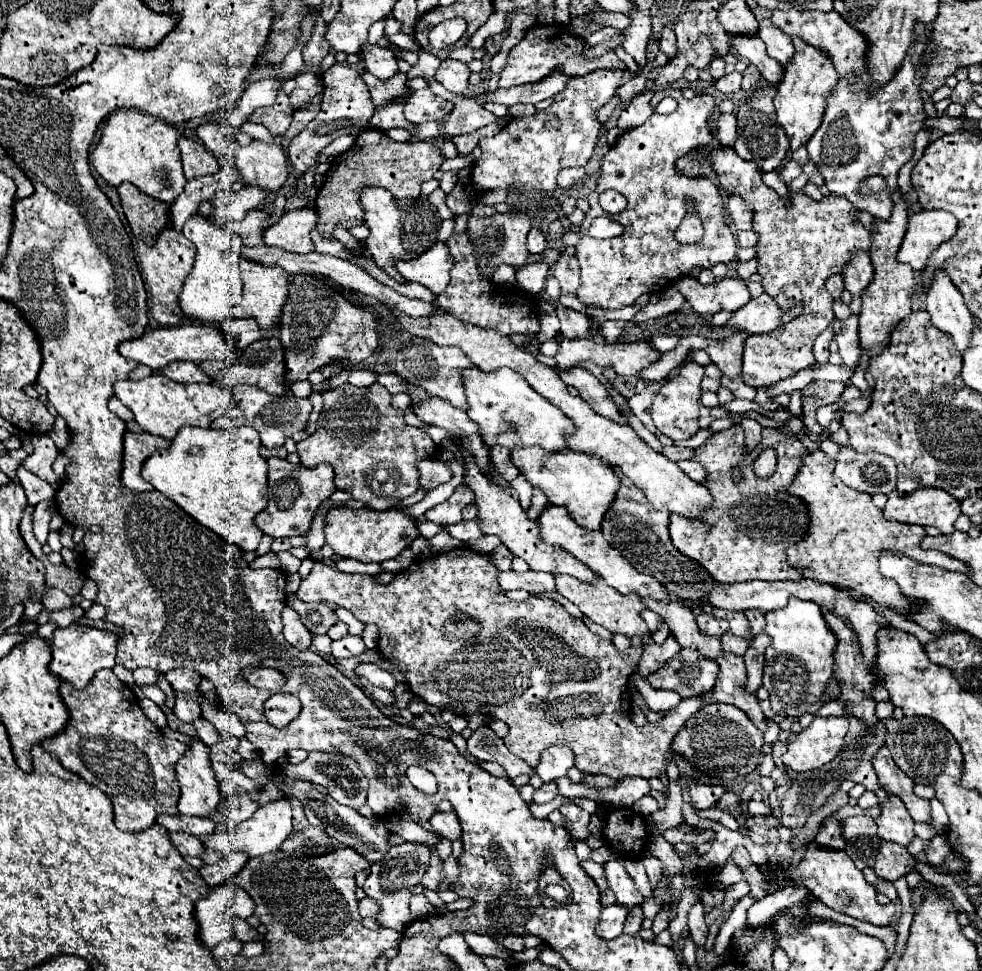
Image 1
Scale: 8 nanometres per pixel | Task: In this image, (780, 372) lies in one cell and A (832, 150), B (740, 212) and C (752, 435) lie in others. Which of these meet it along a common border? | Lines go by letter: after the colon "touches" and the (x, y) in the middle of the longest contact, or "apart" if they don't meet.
A: touches (847, 198)
B: touches (748, 205)
C: apart

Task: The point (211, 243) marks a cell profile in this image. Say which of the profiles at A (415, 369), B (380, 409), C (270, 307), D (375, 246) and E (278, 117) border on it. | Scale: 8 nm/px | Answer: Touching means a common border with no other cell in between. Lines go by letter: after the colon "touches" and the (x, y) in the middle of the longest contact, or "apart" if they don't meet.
A: apart
B: apart
C: touches (242, 287)
D: apart
E: apart

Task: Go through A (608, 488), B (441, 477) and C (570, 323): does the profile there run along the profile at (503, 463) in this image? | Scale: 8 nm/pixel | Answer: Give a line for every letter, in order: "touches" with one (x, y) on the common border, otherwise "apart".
A: touches (514, 463)
B: apart
C: apart

